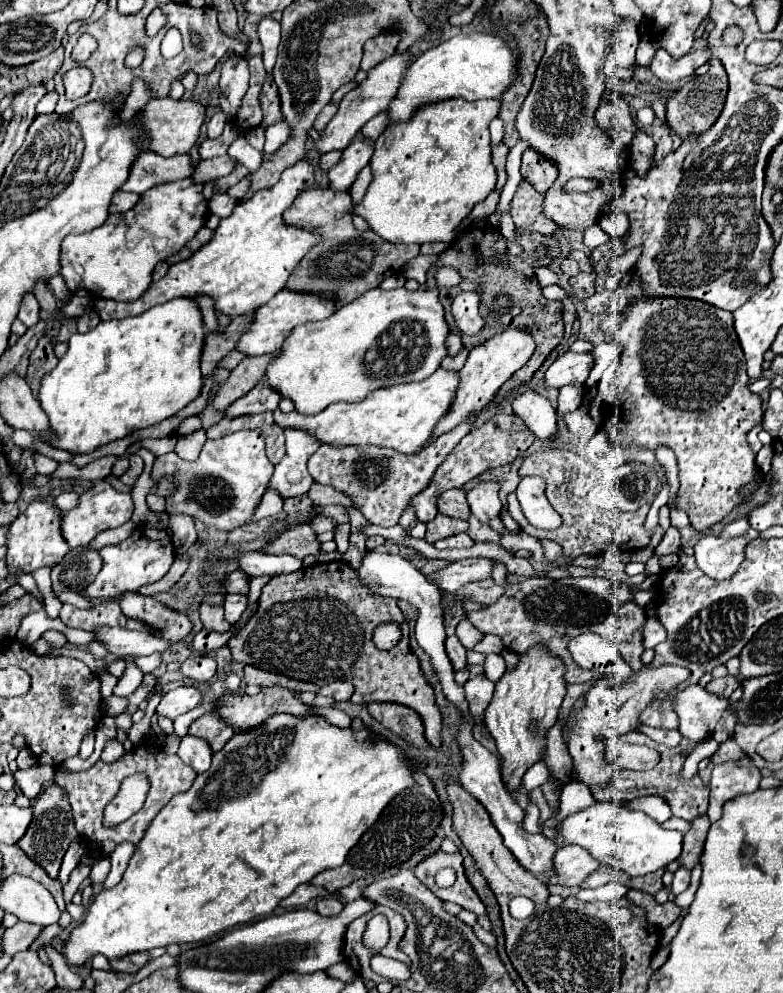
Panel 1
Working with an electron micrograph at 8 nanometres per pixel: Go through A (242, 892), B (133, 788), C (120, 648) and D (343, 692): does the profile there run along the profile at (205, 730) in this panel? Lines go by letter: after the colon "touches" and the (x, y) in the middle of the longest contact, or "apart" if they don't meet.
A: touches (225, 744)
B: apart
C: apart
D: apart

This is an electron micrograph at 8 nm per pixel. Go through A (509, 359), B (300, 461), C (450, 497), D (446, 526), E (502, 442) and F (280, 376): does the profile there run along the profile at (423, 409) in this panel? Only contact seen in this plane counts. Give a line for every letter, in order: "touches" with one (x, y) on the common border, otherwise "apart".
A: touches (445, 412)
B: touches (306, 432)
C: apart
D: apart
E: apart
F: touches (366, 395)

